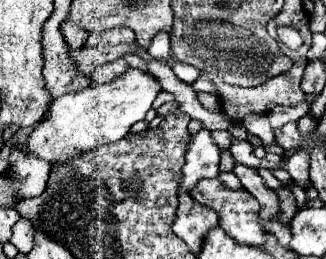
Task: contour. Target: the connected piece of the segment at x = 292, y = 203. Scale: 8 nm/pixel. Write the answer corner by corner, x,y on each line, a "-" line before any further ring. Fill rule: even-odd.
280,186
278,190
274,190
276,196
278,196
278,202
280,202
280,212
278,212
278,220
282,224
288,224
294,214
296,214
296,198
292,194
292,190
288,186

